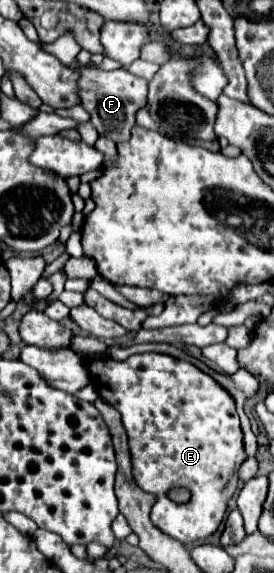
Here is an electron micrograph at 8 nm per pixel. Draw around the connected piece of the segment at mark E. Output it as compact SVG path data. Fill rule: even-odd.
M103 354L85 358L85 366L99 398L111 402L111 406L115 406L121 414L123 426L129 436L133 478L139 488L155 496L151 522L161 532L183 544L205 542L219 530L229 508L229 500L239 490L239 466L247 458L247 454L243 452L243 432L231 394L215 378L211 378L191 362L167 354L133 354L123 362ZM173 488L187 488L191 492L189 502L173 502L167 496Z

